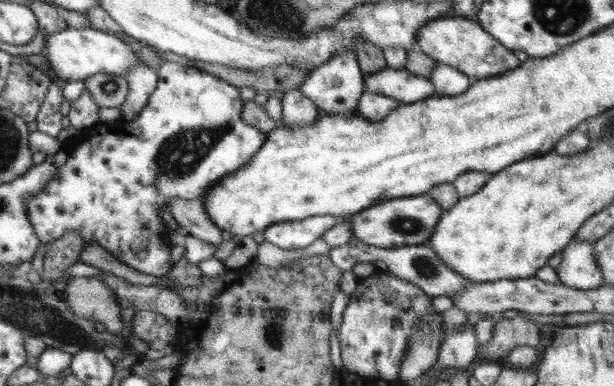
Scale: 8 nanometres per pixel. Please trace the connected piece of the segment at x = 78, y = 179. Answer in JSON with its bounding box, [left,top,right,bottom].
[27,61,267,278]

